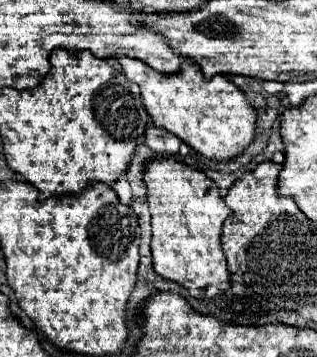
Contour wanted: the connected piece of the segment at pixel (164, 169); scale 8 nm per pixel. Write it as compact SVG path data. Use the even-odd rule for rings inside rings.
M175 159L149 161L143 181L149 191L155 271L183 285L195 299L213 299L231 289L231 273L221 247L221 227L231 209L221 199L217 185L205 173Z

